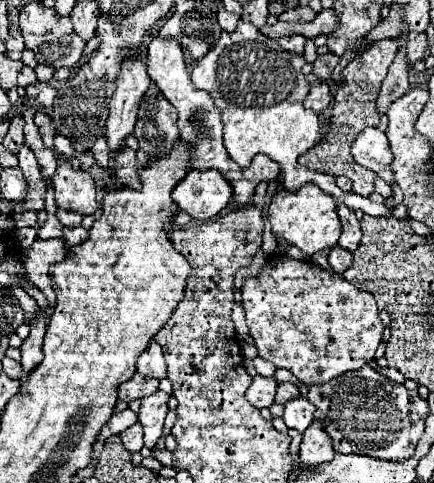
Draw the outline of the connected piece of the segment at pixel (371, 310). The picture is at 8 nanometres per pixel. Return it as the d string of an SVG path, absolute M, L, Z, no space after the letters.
M281 253L269 255L263 269L243 281L241 303L247 315L249 333L259 349L259 357L279 369L291 371L305 385L327 383L345 371L363 367L375 359L375 351L383 339L383 323L371 293L357 289L341 275L329 273L311 261L297 261Z

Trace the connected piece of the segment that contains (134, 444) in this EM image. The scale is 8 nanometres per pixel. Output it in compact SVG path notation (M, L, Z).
M139 423L131 425L129 429L125 429L119 437L121 437L121 441L123 441L123 445L125 445L125 449L129 453L141 451L141 447L143 447L143 429L141 429Z

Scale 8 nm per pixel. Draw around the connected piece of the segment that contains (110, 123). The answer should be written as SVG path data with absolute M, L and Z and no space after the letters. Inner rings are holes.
M135 57L121 63L121 73L115 83L115 93L111 97L107 117L107 145L111 151L125 149L123 141L129 133L133 133L137 121L137 107L149 85L151 79L147 75L145 59Z

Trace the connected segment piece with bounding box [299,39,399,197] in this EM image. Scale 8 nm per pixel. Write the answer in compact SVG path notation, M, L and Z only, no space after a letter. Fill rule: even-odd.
M385 39L385 41L375 41L371 47L362 49L357 53L355 59L343 69L343 77L345 83L343 87L337 89L337 95L333 99L333 107L331 107L331 125L329 125L329 133L323 139L323 143L319 145L319 151L307 151L299 157L299 163L311 171L317 173L329 173L333 177L337 175L345 175L353 181L353 191L361 197L369 197L373 193L373 179L377 177L373 171L357 165L351 159L351 141L355 141L355 137L371 127L371 125L379 125L379 111L375 107L375 101L379 97L379 87L387 75L389 65L395 59L395 51L399 51L399 45L395 43L395 39Z

